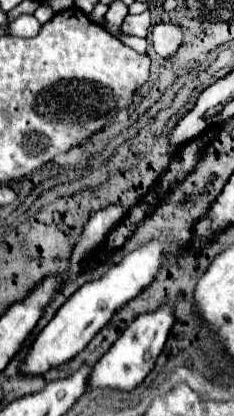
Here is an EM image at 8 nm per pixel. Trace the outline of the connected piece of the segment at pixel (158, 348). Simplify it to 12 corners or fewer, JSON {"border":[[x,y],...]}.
{"border":[[174,305],[138,315],[94,365],[90,387],[132,391],[154,367]]}

